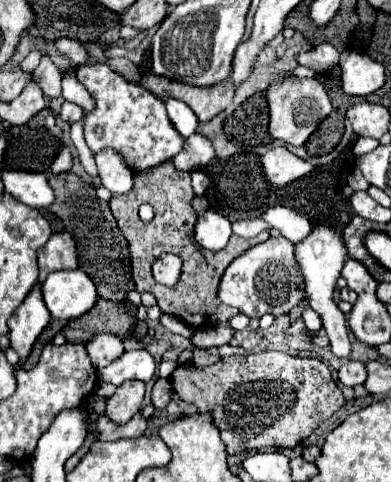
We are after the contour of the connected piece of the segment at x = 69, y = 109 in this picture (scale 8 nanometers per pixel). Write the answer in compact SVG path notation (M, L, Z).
M64 102L64 104L62 104L60 118L62 118L64 122L68 122L68 124L78 122L78 120L82 118L82 108L80 108L80 106L76 106L76 104L72 104L72 102Z

